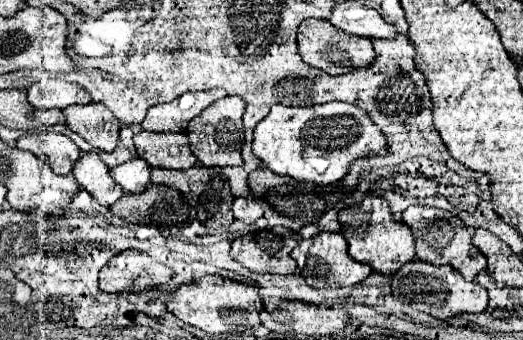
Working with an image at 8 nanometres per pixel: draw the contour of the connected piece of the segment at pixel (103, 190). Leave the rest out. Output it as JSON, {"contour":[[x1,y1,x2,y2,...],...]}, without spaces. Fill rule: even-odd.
{"contour":[[96,152,82,154,82,158,76,160,72,174,78,180,80,188,88,190,102,206,114,204,124,194,122,188,110,178,108,166]]}

